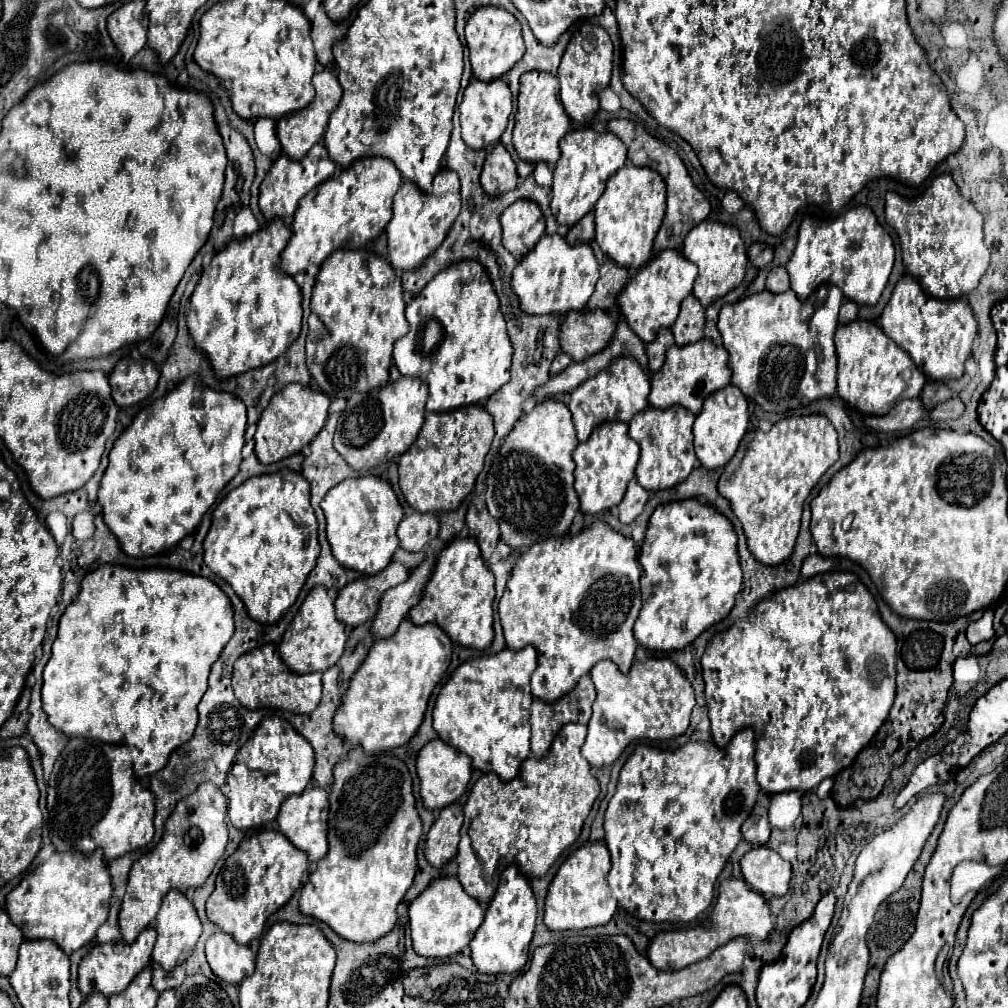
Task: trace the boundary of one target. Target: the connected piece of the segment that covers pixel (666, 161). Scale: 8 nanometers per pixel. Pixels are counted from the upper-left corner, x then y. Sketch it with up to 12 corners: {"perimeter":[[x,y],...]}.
{"perimeter":[[628,119],[608,121],[628,161],[666,183],[654,255],[678,249],[710,213],[678,153]]}

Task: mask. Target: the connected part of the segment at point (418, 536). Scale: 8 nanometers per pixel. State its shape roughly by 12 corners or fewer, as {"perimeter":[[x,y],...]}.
{"perimeter":[[436,513],[404,517],[398,539],[406,551],[424,551],[438,535]]}

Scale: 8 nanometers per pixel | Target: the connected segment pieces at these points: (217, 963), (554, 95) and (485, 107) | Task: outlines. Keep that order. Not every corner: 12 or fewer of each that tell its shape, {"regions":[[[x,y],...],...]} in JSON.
{"regions":[[[222,931],[206,941],[212,973],[238,985],[256,969],[256,953]],[[520,77],[518,157],[554,165],[570,117],[558,77]],[[472,79],[460,103],[464,143],[490,149],[512,113],[504,79]]]}

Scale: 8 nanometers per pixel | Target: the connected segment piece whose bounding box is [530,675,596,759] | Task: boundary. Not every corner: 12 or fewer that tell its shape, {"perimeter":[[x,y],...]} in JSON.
{"perimeter":[[584,675],[564,697],[530,707],[530,755],[548,753],[566,723],[588,723],[596,689]]}

